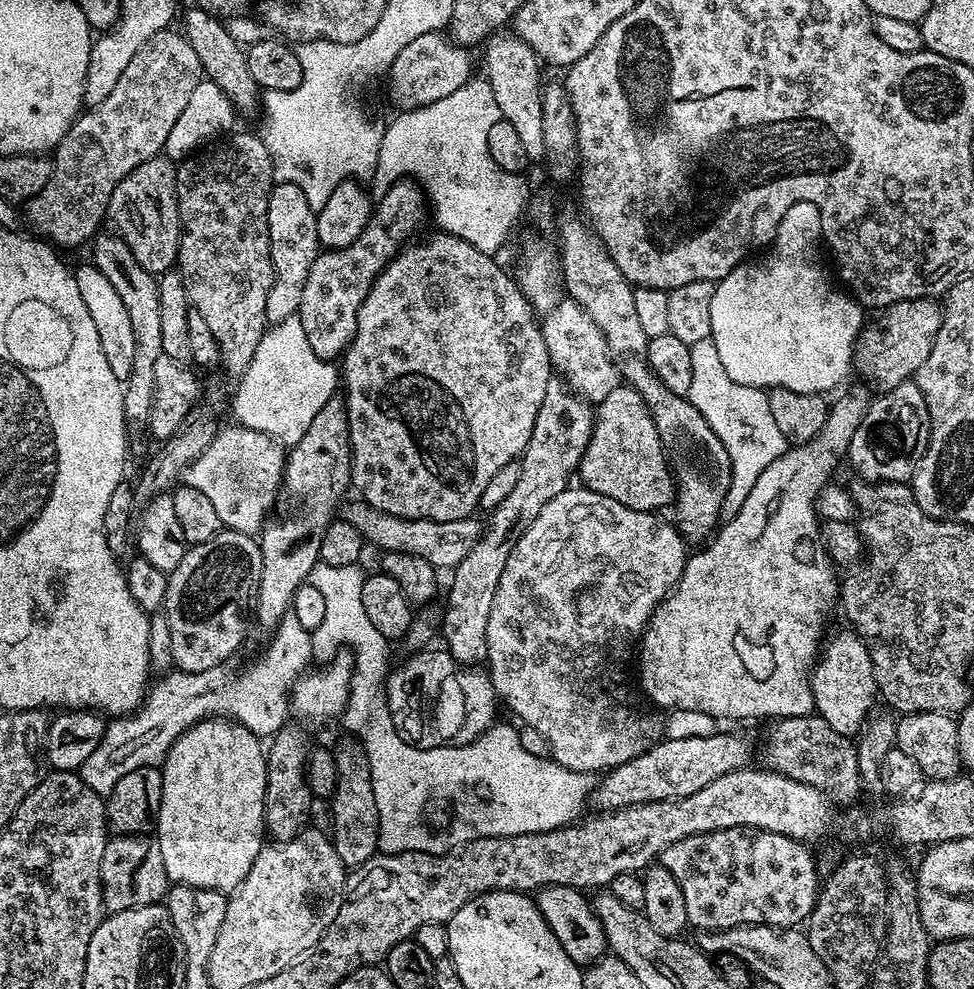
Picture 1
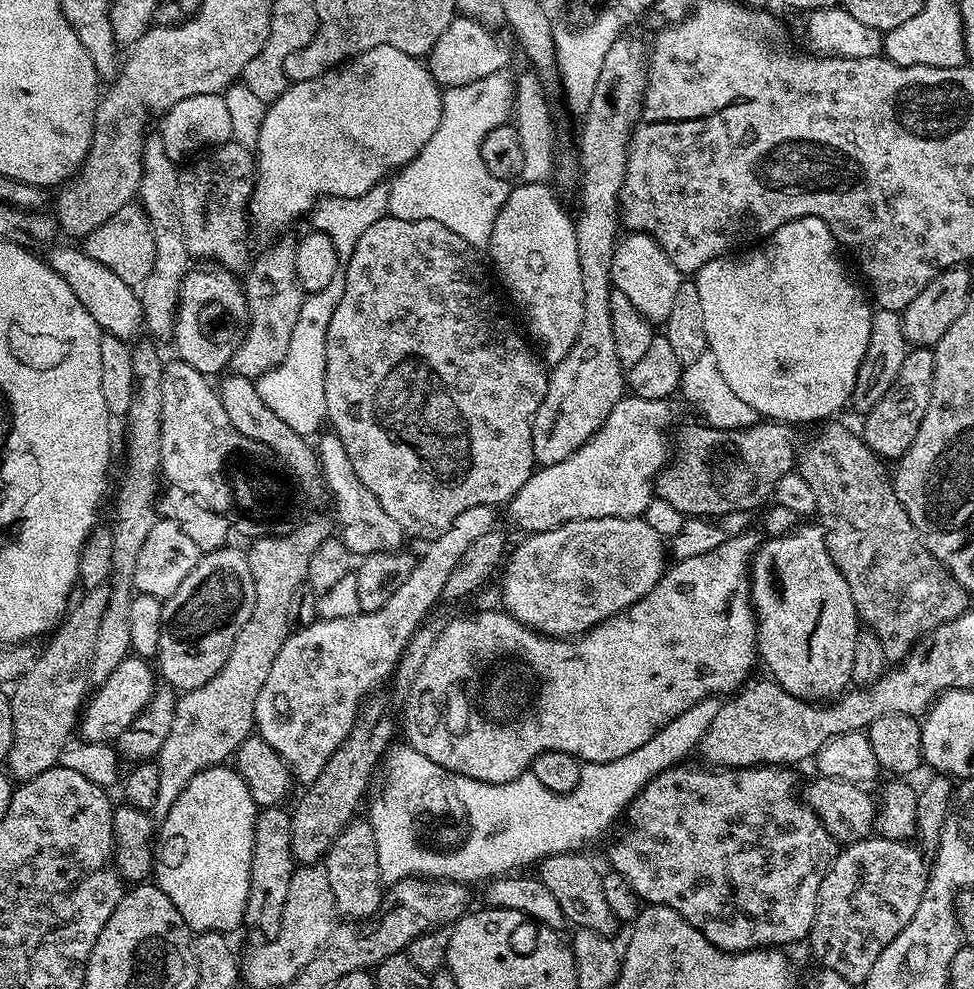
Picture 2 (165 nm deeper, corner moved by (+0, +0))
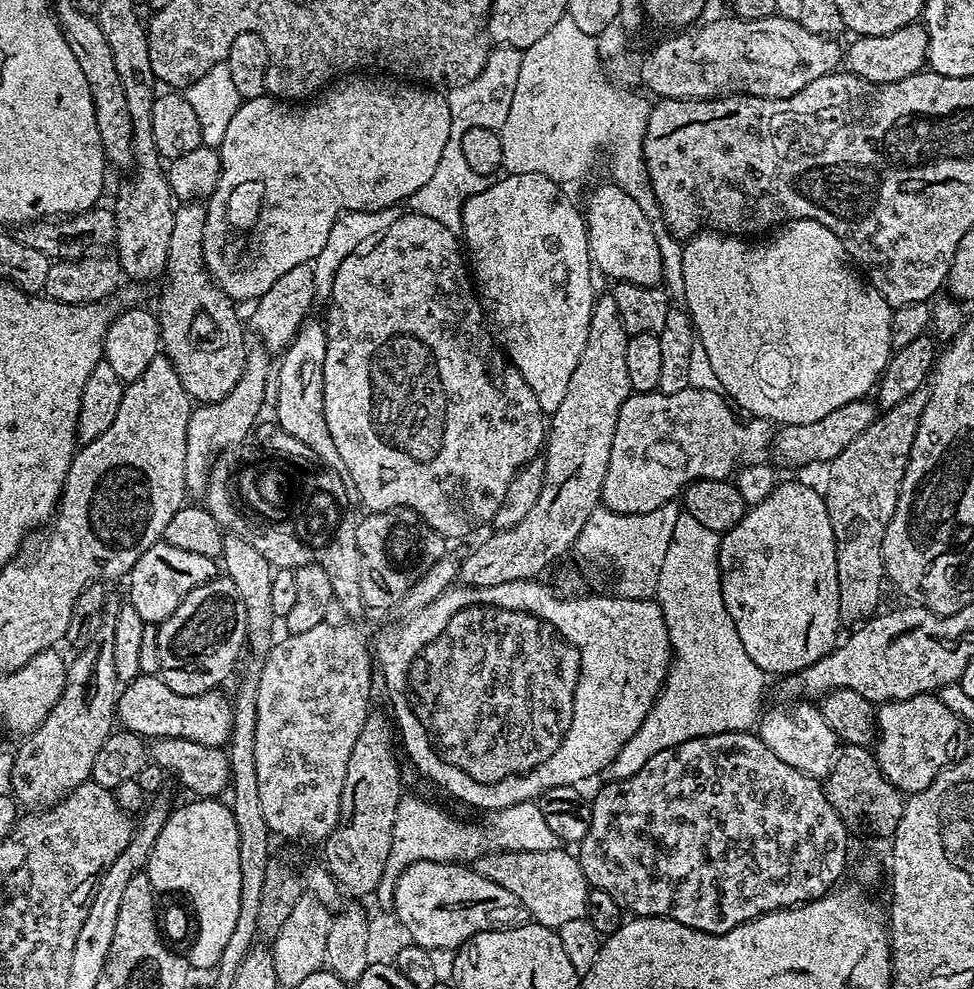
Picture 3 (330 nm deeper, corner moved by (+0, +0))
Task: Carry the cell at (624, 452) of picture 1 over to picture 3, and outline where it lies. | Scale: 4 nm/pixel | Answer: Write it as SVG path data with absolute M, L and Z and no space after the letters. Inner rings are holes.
M865 398L846 402L846 406L838 406L838 410L826 414L826 418L818 418L818 422L785 424L779 427L772 437L770 449L771 455L776 455L775 463L777 465L821 464L824 466L834 458L838 458L838 454L842 454L842 450L846 450L846 446L850 446L850 442L854 442L854 438L858 438L858 434L862 434L866 426L875 422L878 408L873 401L873 405L870 401L871 399Z

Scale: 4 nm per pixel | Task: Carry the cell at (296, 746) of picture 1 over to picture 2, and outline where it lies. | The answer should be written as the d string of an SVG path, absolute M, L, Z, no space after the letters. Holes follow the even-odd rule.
M283 807L260 808L254 822L254 850L250 858L250 890L246 898L244 924L261 932L264 938L278 934L286 894L290 894L290 878L298 864L291 852L291 818Z

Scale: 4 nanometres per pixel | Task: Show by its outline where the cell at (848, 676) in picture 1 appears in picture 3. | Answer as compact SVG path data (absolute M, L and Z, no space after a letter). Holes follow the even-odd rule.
M780 482L777 483L776 488L770 494L770 498L762 498L762 502L751 505L741 521L721 535L720 589L722 590L726 610L738 626L738 638L742 638L742 646L746 646L746 654L750 654L754 666L758 666L766 674L772 674L772 672L784 672L783 674L801 672L806 666L814 666L814 662L818 662L823 656L830 654L838 643L842 625L840 622L840 599L838 598L836 543L834 542L834 530L830 526L830 514L826 510L823 495L817 489L815 492L808 484L784 484L784 482Z

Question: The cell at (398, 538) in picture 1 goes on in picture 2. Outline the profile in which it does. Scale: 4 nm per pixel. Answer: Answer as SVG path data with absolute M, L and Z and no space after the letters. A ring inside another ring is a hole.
M625 395L614 410L610 410L610 418L606 418L600 429L578 450L574 450L570 458L537 467L532 476L522 482L522 490L518 490L518 494L514 494L506 505L509 522L517 524L521 533L531 534L554 530L566 522L586 518L643 517L648 503L654 500L654 481L670 460L670 436L664 433L672 420L668 406L668 400L647 400Z

